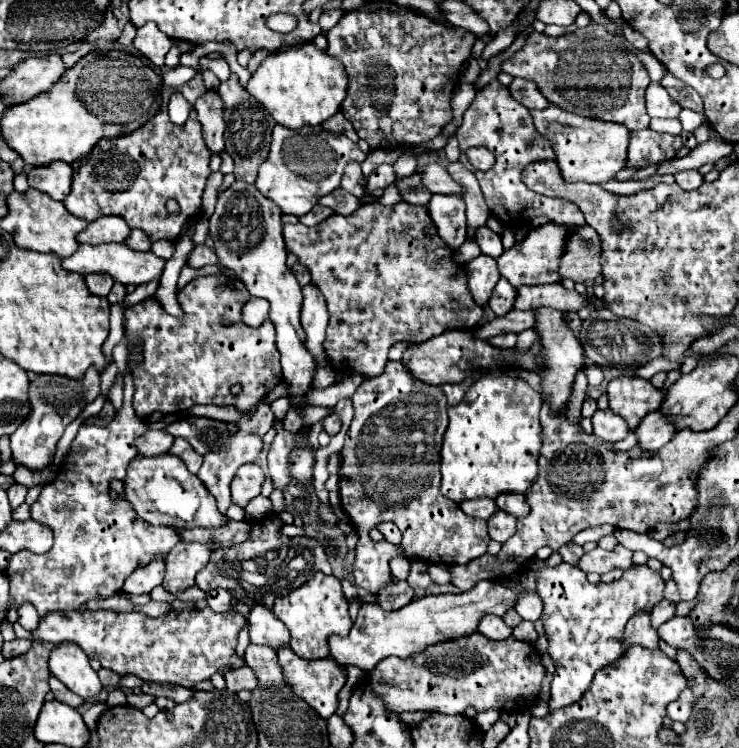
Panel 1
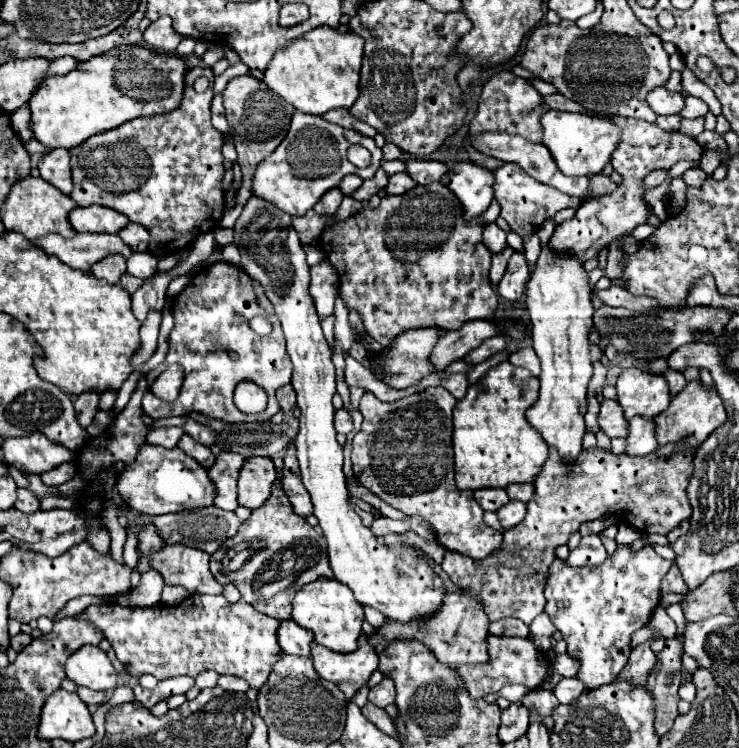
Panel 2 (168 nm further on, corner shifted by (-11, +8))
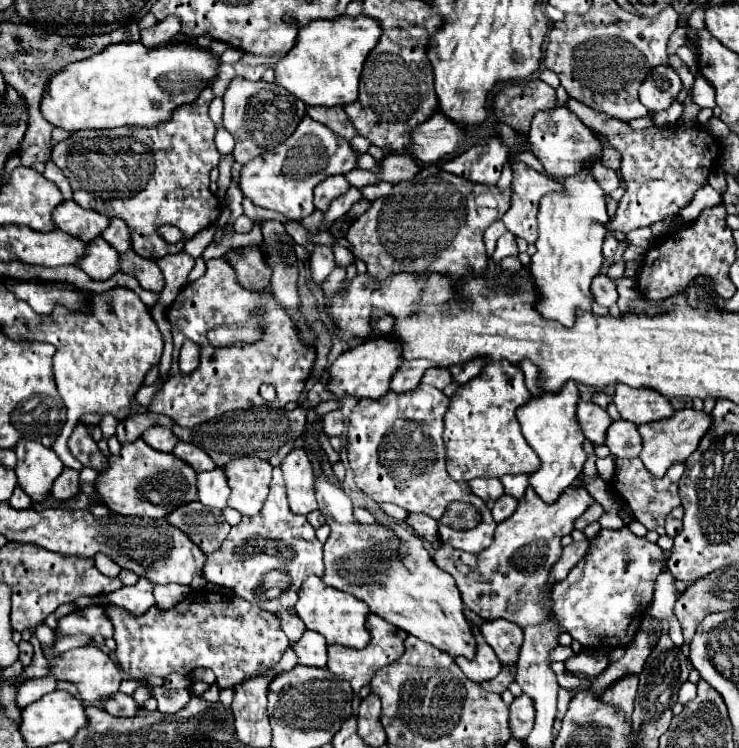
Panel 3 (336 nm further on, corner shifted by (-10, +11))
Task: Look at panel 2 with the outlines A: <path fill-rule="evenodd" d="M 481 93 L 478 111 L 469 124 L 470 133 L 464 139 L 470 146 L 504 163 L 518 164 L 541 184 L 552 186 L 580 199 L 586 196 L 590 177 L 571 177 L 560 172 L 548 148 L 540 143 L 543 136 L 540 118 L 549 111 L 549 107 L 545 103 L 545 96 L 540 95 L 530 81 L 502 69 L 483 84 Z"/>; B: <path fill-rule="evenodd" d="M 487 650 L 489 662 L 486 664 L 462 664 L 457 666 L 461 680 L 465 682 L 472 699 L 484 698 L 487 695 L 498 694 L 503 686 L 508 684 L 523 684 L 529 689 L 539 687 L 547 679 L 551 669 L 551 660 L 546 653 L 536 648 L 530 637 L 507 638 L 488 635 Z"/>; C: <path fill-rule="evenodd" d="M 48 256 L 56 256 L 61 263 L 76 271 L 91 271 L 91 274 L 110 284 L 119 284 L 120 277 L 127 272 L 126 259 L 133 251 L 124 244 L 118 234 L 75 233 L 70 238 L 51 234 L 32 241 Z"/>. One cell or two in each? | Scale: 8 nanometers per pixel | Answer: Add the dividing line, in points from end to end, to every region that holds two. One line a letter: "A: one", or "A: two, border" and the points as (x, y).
A: two, border (469, 135), (485, 130), (496, 130), (516, 133), (529, 140), (539, 142)
B: one
C: two, border (125, 259), (120, 254), (105, 255), (98, 259), (89, 268), (90, 270)

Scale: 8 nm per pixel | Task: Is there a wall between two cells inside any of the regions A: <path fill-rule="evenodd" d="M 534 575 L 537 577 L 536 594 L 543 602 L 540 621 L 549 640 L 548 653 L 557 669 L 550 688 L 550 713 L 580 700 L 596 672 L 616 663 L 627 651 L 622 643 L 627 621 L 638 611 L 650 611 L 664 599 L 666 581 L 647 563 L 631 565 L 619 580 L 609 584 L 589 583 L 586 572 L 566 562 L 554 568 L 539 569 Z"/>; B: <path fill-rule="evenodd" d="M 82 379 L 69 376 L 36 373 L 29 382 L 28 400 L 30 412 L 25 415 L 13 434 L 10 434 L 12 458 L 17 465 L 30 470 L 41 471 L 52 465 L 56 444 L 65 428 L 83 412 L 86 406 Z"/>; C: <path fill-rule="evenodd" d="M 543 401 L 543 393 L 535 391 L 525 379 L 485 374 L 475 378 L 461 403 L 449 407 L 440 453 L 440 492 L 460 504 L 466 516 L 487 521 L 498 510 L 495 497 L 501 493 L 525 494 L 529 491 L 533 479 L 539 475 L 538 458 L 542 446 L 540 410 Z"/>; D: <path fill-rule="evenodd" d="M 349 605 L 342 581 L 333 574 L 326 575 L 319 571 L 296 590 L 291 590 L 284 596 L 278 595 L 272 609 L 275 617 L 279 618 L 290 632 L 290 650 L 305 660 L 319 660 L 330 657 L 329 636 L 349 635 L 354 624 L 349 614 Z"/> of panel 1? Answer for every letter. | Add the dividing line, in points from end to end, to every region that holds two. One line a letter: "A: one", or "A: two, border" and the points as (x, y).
A: one
B: one
C: two, border (493, 499), (479, 497), (464, 499), (459, 503)
D: one

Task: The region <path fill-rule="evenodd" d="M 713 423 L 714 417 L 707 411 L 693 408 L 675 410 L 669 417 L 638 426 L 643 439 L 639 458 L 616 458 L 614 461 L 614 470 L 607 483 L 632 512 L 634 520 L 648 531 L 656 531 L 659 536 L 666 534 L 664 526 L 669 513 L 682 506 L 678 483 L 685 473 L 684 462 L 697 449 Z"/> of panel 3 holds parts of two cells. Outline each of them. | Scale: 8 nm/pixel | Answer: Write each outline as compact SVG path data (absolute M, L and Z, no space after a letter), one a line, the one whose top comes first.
M682 408L675 410L669 417L639 425L638 430L643 439L643 449L639 455L641 462L652 476L663 477L674 463L685 462L691 456L713 423L712 413Z
M616 458L614 470L607 483L623 505L632 512L634 520L643 524L648 531L656 531L659 536L663 536L666 534L664 526L669 513L682 506L678 483L683 473L685 473L684 462L674 463L663 477L658 478L652 476L640 458Z

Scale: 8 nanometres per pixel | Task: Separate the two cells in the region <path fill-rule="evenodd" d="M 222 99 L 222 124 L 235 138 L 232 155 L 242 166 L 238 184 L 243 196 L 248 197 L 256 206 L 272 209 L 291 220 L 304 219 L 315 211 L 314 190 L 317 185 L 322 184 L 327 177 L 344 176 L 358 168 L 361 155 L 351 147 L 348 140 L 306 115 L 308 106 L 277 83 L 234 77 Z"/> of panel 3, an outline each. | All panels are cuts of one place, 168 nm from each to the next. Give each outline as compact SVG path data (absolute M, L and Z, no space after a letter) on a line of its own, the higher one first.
M243 77L232 79L222 99L222 124L235 138L232 155L241 166L288 139L295 132L296 125L299 125L308 107L275 82L249 81Z
M305 114L288 139L242 166L238 184L243 196L256 206L300 220L315 211L315 187L327 177L344 176L358 168L360 156L348 140Z

